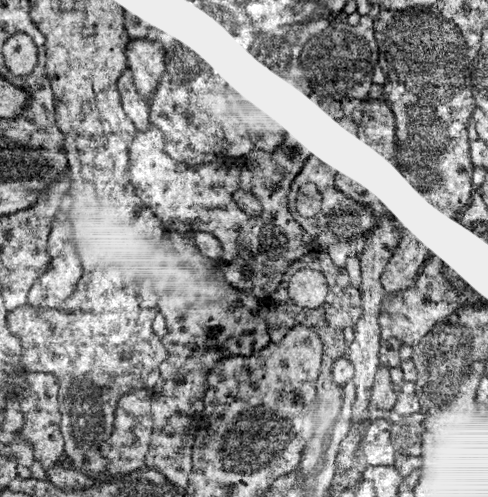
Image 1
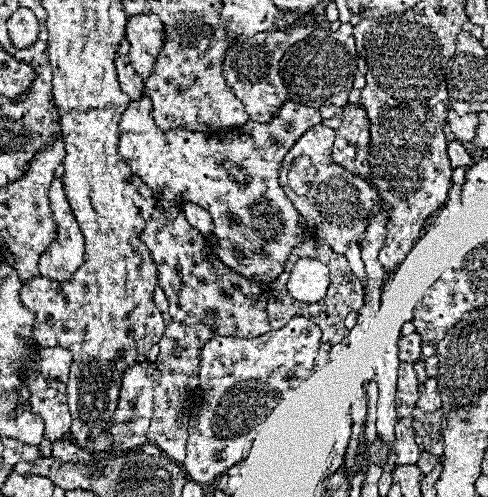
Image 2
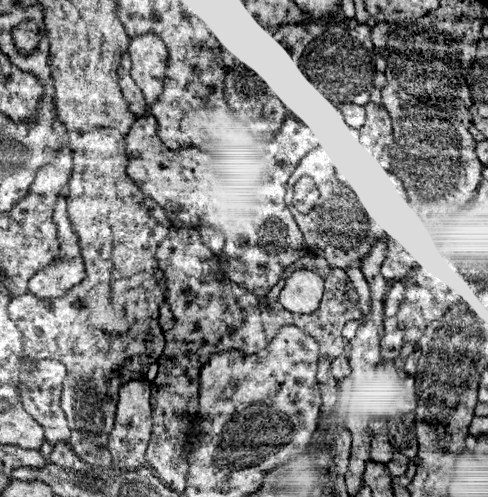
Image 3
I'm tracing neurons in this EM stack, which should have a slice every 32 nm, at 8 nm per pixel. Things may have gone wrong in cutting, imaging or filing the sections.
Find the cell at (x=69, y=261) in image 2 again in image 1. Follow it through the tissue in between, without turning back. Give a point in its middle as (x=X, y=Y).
(x=61, y=281)

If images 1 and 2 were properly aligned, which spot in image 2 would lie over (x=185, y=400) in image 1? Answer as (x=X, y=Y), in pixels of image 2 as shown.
(x=181, y=375)

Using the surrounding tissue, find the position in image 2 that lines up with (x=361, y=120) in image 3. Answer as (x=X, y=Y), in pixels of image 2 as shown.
(x=337, y=121)

